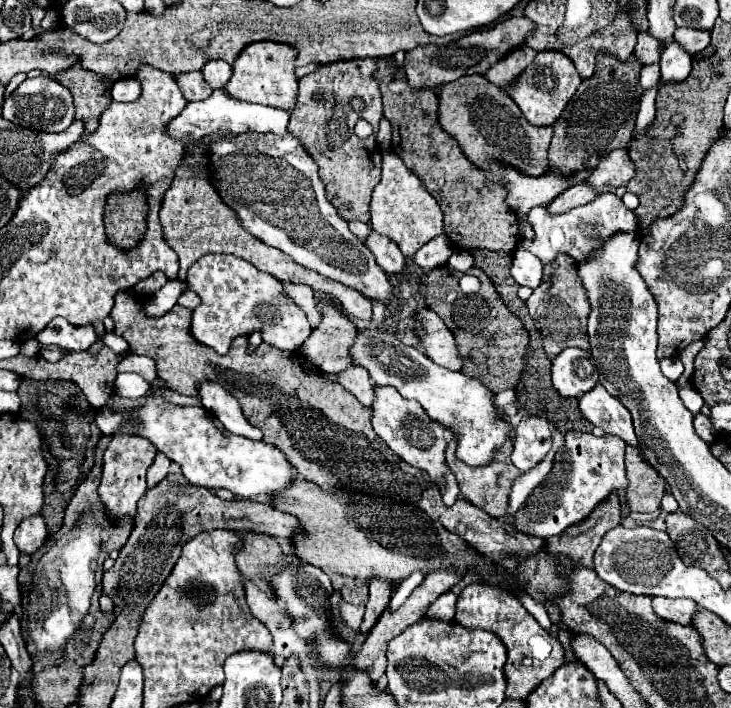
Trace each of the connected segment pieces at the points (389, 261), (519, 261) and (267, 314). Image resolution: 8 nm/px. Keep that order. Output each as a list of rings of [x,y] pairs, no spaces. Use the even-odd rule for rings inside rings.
[[[370,233],[368,239],[364,241],[368,245],[368,249],[374,253],[378,265],[386,271],[386,273],[402,273],[406,269],[406,257],[402,255],[402,251],[398,249],[398,245],[394,241],[390,241],[384,235],[378,233]]]
[[[518,249],[514,251],[510,273],[516,279],[516,283],[528,285],[534,289],[540,285],[540,279],[542,279],[542,263],[532,253]]]
[[[210,253],[198,259],[188,269],[188,285],[196,291],[202,303],[192,315],[192,335],[196,341],[224,355],[238,335],[250,335],[260,329],[262,339],[282,351],[296,351],[310,335],[312,327],[304,311],[286,297],[278,279],[258,271],[246,259],[226,253]]]

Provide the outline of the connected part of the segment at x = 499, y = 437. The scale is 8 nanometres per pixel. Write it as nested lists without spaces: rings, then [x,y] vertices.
[[[360,329],[350,353],[354,365],[366,367],[376,385],[396,387],[402,397],[418,401],[430,419],[442,423],[444,429],[450,429],[458,441],[456,455],[462,463],[484,467],[484,463],[494,459],[494,453],[502,443],[512,439],[514,427],[498,411],[494,403],[496,393],[492,393],[480,379],[436,365],[422,351],[404,345],[394,333],[384,329]]]

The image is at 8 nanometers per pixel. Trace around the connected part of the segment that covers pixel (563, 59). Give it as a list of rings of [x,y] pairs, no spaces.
[[[542,51],[538,53],[536,61],[522,73],[520,83],[508,91],[508,95],[514,99],[514,103],[522,109],[524,117],[532,125],[552,125],[570,101],[570,97],[576,93],[580,83],[582,79],[566,55],[558,51]]]

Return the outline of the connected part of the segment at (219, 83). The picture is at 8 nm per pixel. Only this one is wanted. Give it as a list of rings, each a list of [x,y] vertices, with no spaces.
[[[210,59],[204,67],[202,67],[202,75],[206,79],[206,83],[212,87],[212,89],[222,89],[224,83],[230,79],[232,75],[232,67],[222,61],[222,59]]]

